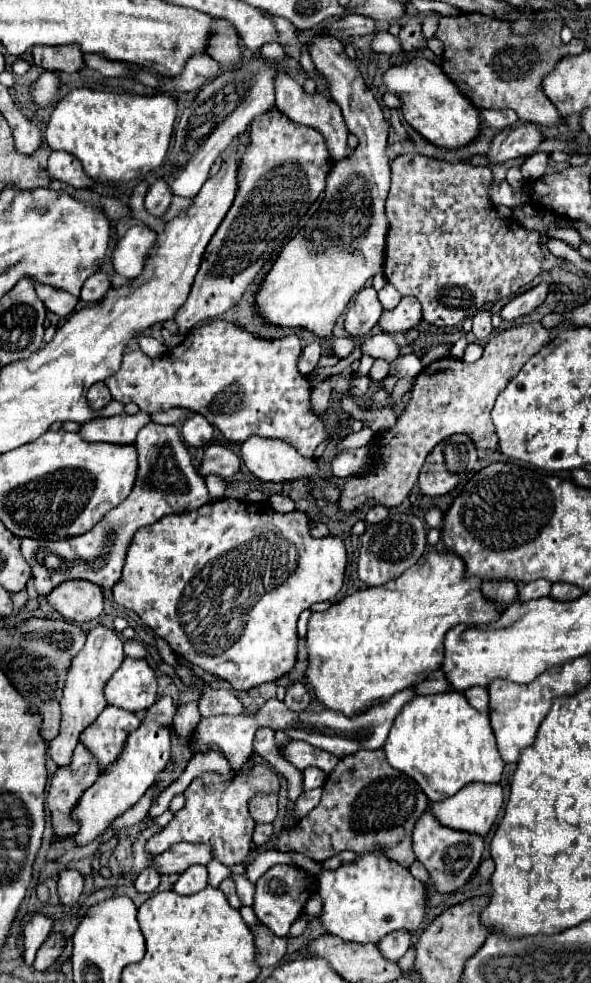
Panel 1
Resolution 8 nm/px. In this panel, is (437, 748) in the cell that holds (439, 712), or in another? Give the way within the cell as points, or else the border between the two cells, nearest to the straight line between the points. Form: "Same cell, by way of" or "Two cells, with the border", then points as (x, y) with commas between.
Same cell, by way of (429, 730)

